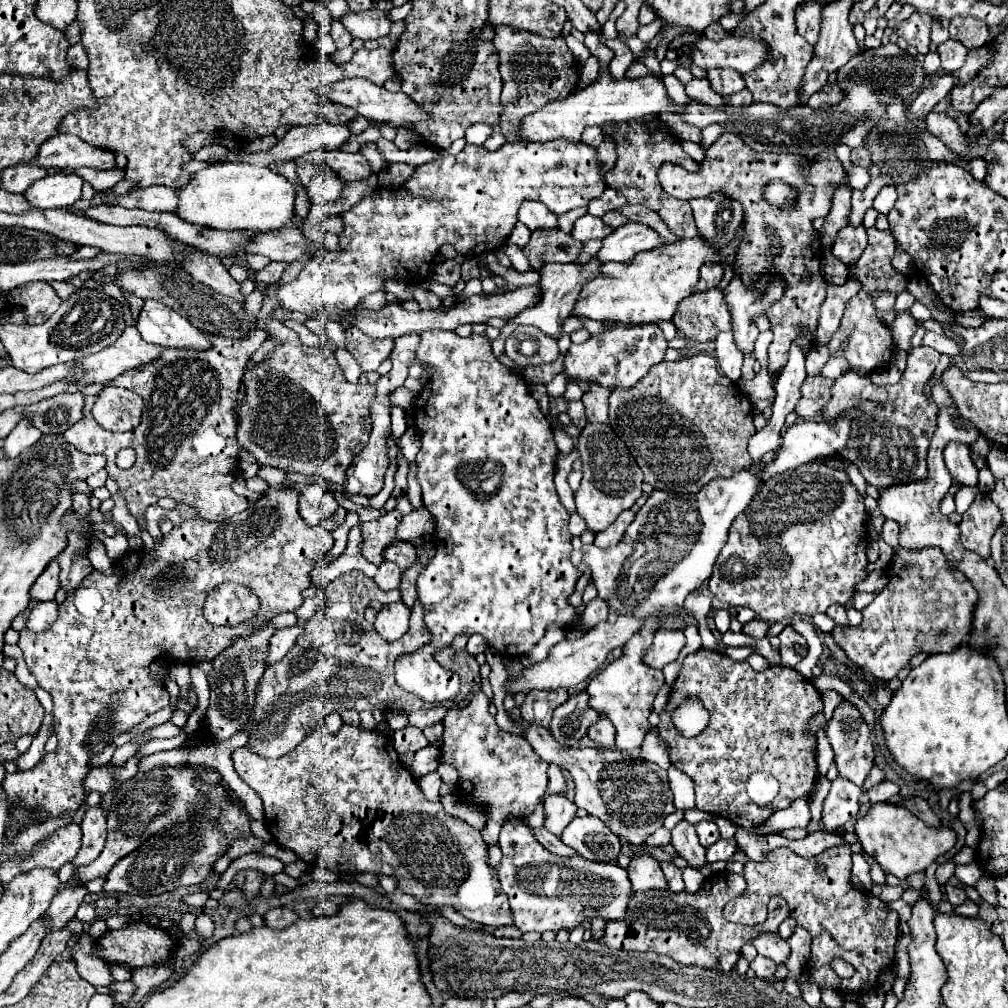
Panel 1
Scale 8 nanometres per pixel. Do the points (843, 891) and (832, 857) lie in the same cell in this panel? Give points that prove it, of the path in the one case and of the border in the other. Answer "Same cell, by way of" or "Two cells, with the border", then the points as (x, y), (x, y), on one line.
Same cell, by way of (840, 874)

